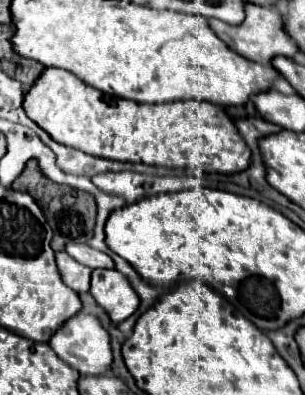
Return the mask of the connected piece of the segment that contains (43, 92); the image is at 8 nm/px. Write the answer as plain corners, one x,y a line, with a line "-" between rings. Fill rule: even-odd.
43,68
41,76
25,92
23,108
27,116
33,118
57,142
99,158
121,160
121,162
143,162
167,168
199,168
205,172
223,172
223,174
245,170
251,158
251,152
245,146
243,138
239,136
231,118
211,102
175,100
163,104
137,104
133,100
103,94
77,80
71,72
59,68

